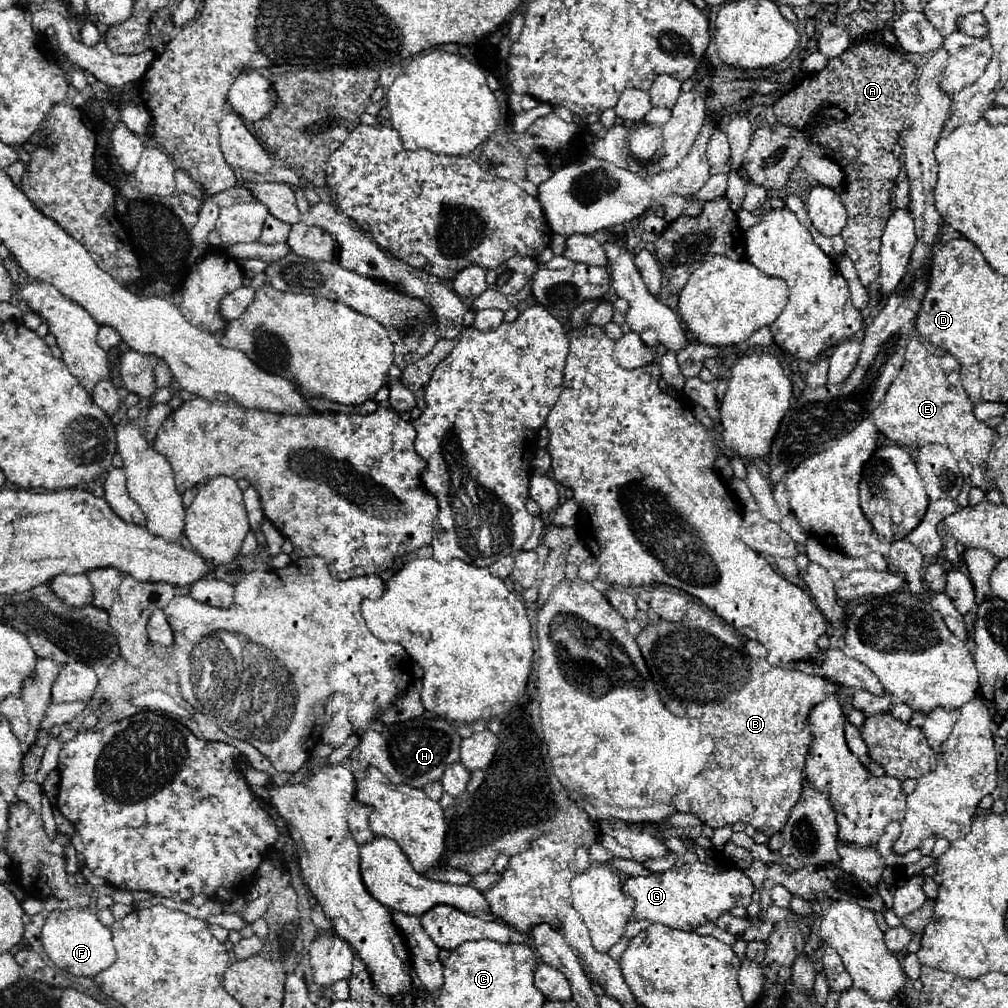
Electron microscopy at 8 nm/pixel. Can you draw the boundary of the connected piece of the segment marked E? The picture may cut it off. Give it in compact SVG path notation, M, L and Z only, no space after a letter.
M913 336L907 344L907 356L901 372L887 390L885 400L873 410L871 418L877 430L901 446L941 444L951 450L957 460L969 460L971 466L981 466L989 456L991 442L997 432L973 416L973 402L961 384L961 362L951 356L933 354L921 338Z

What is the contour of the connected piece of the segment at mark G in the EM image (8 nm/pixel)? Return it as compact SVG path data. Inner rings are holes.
M703 862L685 864L661 874L633 876L623 884L623 892L635 900L635 910L625 934L629 936L629 932L645 930L655 922L679 930L695 930L705 922L715 922L723 912L729 912L737 904L747 906L753 890L755 888L743 870L717 868Z

